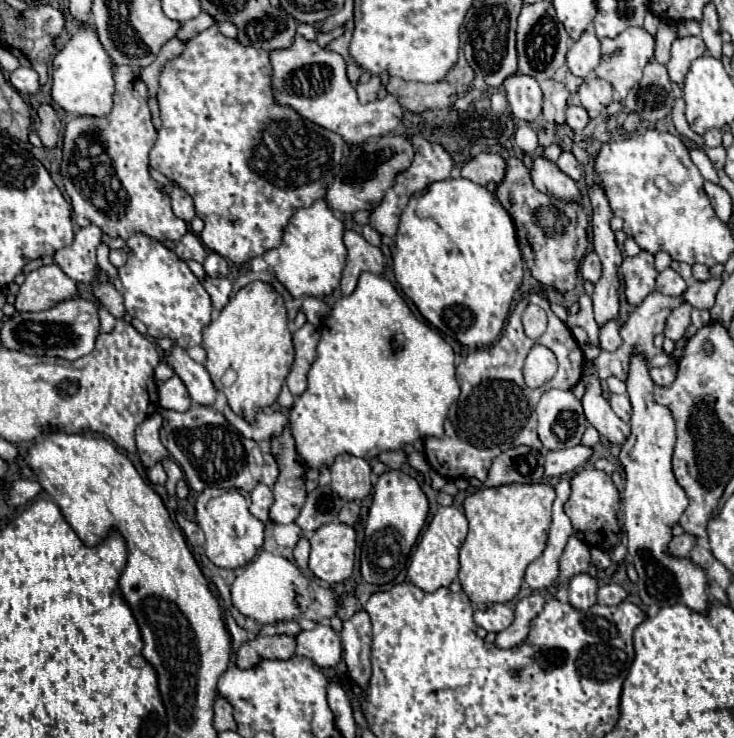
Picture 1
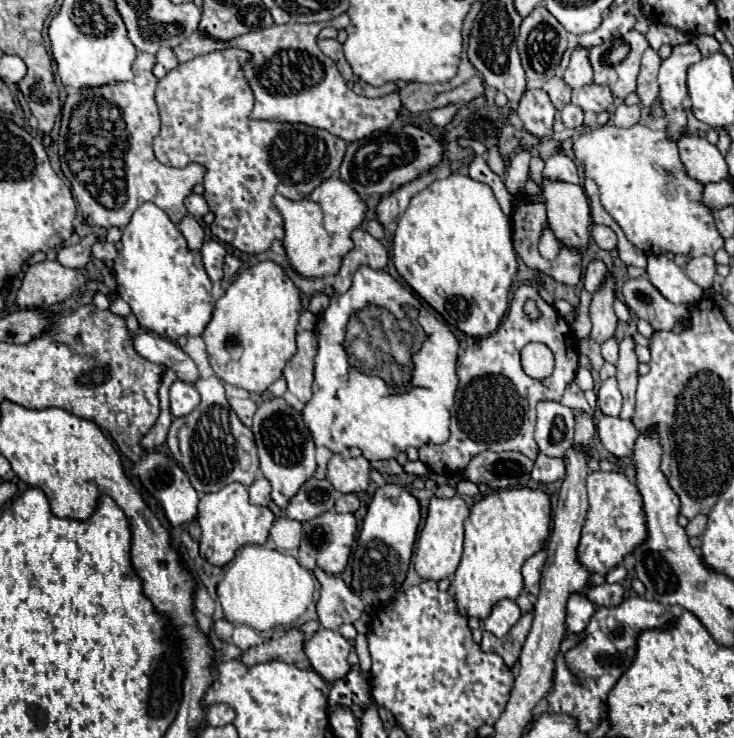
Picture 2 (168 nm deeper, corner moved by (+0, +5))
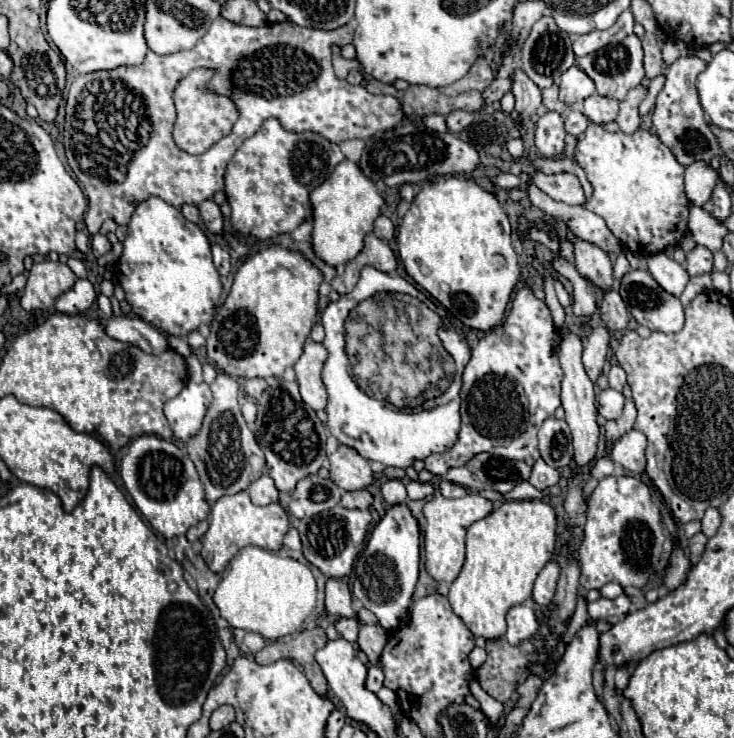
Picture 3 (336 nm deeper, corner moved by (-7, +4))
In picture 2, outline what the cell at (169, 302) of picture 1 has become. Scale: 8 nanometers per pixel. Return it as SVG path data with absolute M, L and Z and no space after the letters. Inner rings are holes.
M143 203L123 229L113 271L117 295L129 303L143 329L177 341L181 335L201 335L211 321L215 301L211 297L211 279L201 263L201 253L187 247L183 233L155 203Z

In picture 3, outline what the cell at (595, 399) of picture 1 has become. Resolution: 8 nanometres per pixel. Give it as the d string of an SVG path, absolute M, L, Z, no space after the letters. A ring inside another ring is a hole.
M630 430L612 444L612 460L622 468L626 468L628 472L640 474L644 472L646 466L644 450L646 450L646 436L638 430Z

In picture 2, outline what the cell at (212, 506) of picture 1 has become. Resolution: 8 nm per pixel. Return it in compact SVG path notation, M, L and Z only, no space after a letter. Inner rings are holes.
M231 483L217 493L207 493L199 501L199 523L201 523L199 555L211 565L223 567L233 559L239 547L247 543L255 543L255 545L265 543L273 519L275 515L269 507L255 507L249 503L247 489L241 483Z

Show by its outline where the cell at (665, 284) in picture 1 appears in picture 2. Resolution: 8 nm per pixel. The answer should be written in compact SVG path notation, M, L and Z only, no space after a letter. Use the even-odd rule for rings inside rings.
M665 255L647 257L647 277L671 303L697 303L703 297L703 289Z

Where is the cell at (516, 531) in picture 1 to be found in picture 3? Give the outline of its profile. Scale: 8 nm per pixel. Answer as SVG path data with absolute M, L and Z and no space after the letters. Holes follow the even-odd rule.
M510 500L496 506L486 518L476 520L466 534L466 562L462 572L452 582L448 600L456 616L464 620L474 636L482 638L500 638L506 632L506 612L508 608L522 604L532 596L534 580L540 568L552 558L556 550L556 514L548 502L542 500Z

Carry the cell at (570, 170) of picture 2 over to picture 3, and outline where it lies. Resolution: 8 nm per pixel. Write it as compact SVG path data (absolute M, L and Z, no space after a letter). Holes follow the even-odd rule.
M536 172L532 176L532 182L542 192L546 192L552 200L560 200L560 202L566 202L570 206L584 202L584 190L582 190L582 186L574 174L568 174L568 172L558 172L558 174Z

